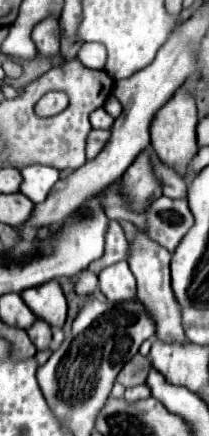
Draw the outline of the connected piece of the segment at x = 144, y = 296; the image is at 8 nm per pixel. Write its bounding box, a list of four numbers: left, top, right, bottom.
[127,230,187,344]

